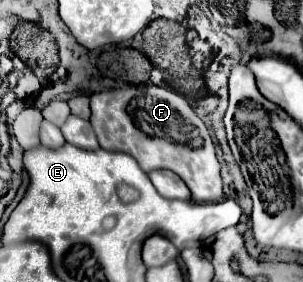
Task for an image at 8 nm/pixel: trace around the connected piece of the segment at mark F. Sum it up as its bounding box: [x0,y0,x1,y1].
[68,85,224,203]

